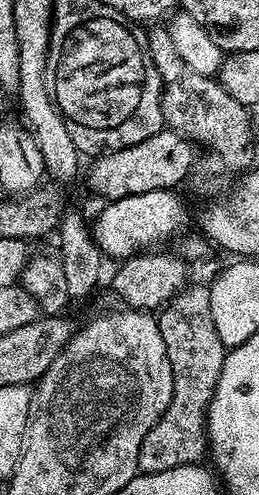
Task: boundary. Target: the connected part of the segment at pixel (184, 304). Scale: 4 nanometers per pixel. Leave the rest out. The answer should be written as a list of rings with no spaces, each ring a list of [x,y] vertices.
[[[205,285],[185,287],[177,293],[159,313],[162,342],[166,342],[166,354],[170,358],[170,370],[174,378],[174,390],[170,406],[158,418],[158,422],[146,434],[142,450],[138,450],[140,472],[151,474],[162,470],[174,470],[174,466],[198,464],[209,451],[208,407],[216,393],[218,378],[226,349],[214,326],[214,314],[210,314],[210,294]]]

